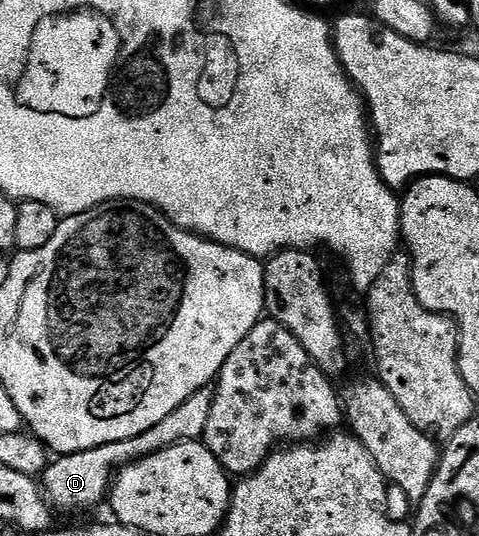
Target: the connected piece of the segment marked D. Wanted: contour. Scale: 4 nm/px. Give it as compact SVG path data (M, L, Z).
M211 388L193 392L193 396L185 400L185 404L173 408L173 412L169 412L169 416L161 420L161 424L153 424L153 428L149 428L149 432L141 432L141 436L117 440L113 444L101 444L97 448L81 452L58 455L54 460L48 461L47 468L41 475L43 497L56 511L87 510L90 506L97 505L102 498L104 501L108 497L116 473L123 467L170 446L200 441L205 432L205 423L209 421L209 408L213 408L214 395L214 389Z

